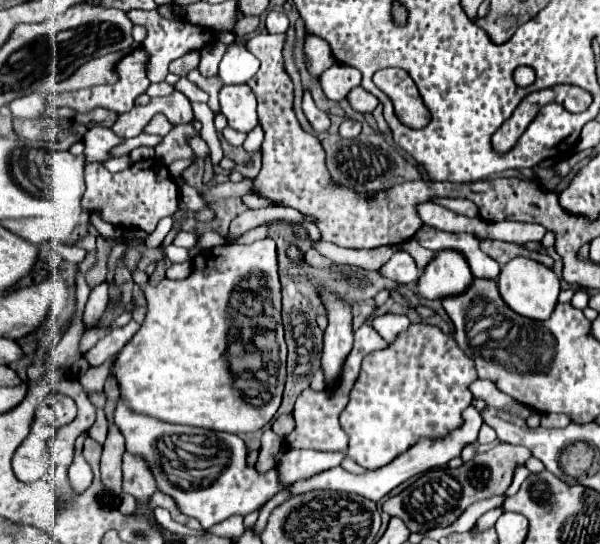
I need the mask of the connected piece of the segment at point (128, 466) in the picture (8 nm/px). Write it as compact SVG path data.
M124 452L122 474L124 474L122 492L130 492L138 500L136 514L150 514L150 510L144 508L144 504L156 492L156 484L150 468L146 468L146 462L140 456Z

